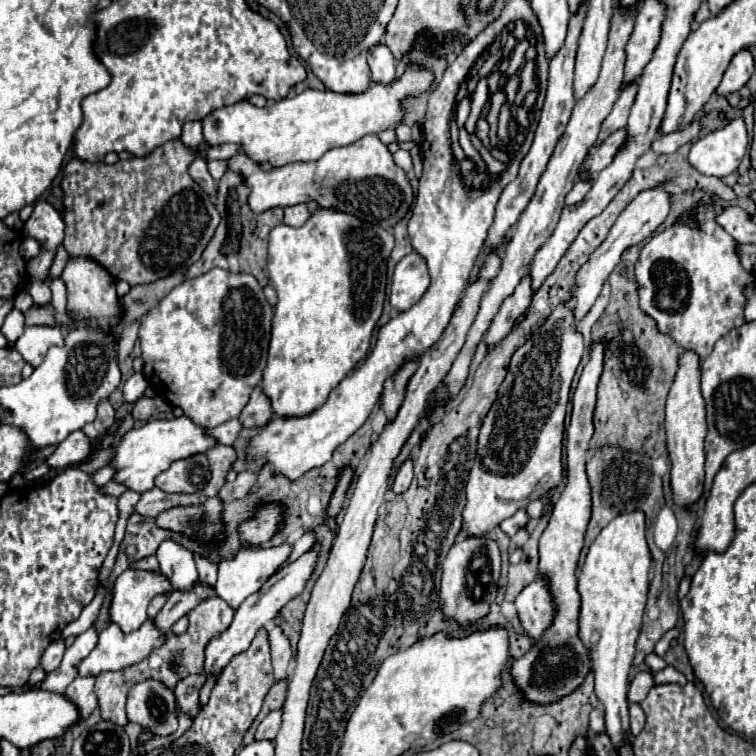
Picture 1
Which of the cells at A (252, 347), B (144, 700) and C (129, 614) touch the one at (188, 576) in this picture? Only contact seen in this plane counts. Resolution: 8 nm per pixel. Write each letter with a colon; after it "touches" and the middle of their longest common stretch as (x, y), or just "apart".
A: apart
B: apart
C: touches (167, 576)

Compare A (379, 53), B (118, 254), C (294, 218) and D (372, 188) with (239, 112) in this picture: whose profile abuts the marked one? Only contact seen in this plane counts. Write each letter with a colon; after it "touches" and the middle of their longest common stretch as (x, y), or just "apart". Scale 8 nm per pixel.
A: touches (382, 83)
B: touches (225, 144)
C: apart
D: touches (301, 161)

